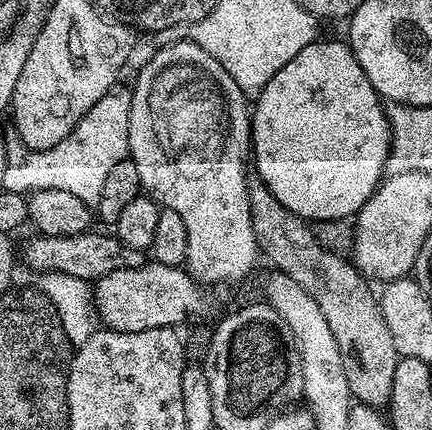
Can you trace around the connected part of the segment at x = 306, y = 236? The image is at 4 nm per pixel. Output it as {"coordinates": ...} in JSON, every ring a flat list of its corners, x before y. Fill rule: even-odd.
{"coordinates":[[256,175,250,176,247,183,247,203,251,207,251,227,255,231,260,256,264,260,266,257,276,272,295,279,295,283,299,283,299,287,303,287,303,291,315,299,323,319,327,319,327,327,331,327,331,335,335,335,335,343,339,343,339,355,343,355,343,375,347,375,350,394,363,405,388,406,399,358,395,351,395,339,391,339,391,331,381,314,378,294,369,290,370,282,362,277,352,260,319,247,319,239,315,239,310,222,287,211,287,207,283,207,283,203,271,195,269,188]]}

